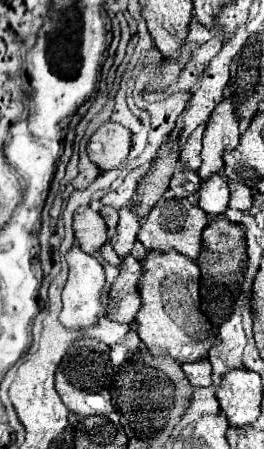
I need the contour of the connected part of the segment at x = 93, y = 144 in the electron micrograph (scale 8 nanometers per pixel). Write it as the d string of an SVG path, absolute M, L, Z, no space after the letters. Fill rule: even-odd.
M107 122L103 124L93 136L87 146L87 154L93 164L97 164L103 172L119 168L131 152L131 130L117 124Z

